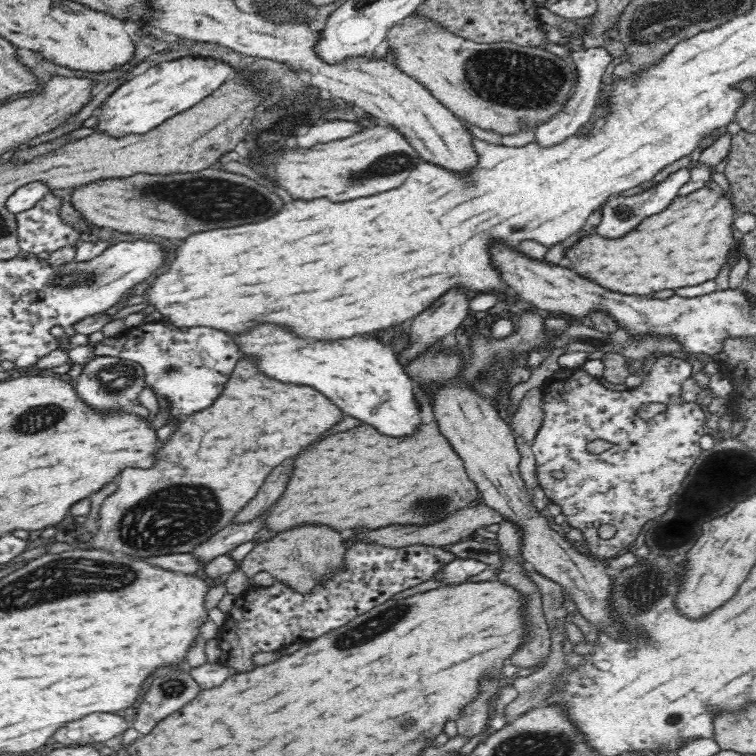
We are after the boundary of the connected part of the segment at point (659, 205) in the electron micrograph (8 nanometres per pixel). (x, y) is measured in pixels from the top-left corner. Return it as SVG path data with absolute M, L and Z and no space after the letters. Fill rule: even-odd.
M679 169L668 175L668 177L655 187L645 190L642 193L634 194L629 197L615 197L611 195L608 202L601 210L601 221L596 228L596 232L604 238L622 238L628 232L632 232L638 224L654 214L662 212L674 198L678 197L678 191L683 184L689 181L690 169Z

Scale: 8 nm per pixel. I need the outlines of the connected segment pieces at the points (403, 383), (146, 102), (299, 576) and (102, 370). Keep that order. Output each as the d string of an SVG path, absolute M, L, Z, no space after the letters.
M266 324L266 326L254 328L250 334L236 336L234 340L238 342L237 346L239 346L244 357L251 358L254 364L258 360L256 367L260 372L264 372L262 375L275 381L292 385L306 385L308 388L316 389L326 395L335 406L342 408L342 412L346 416L359 418L362 424L374 426L380 434L410 436L422 424L420 419L421 406L414 400L413 380L409 378L404 367L397 360L393 348L389 344L384 345L379 338L358 335L352 338L336 338L336 341L323 339L308 344L306 340L298 338L292 332L286 332L278 326Z
M182 57L156 63L143 74L122 83L98 108L98 125L92 132L109 134L121 138L127 134L146 134L148 130L160 126L162 122L180 114L209 97L217 88L234 77L230 65L215 59L202 57Z
M302 526L280 532L271 539L254 545L254 548L243 558L239 568L246 576L254 576L262 570L270 572L276 580L287 584L298 594L308 594L316 584L332 578L334 571L344 566L346 552L344 538L326 526Z
M100 356L85 364L82 375L77 379L77 395L90 408L102 412L128 412L138 416L148 416L149 411L138 400L138 394L145 387L146 374L142 366L118 357Z

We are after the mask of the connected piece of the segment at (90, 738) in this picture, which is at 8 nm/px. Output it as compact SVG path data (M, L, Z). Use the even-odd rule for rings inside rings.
M112 713L90 714L82 720L66 722L54 734L54 740L66 747L90 745L94 742L110 742L111 738L118 738L116 734L128 728L124 718Z

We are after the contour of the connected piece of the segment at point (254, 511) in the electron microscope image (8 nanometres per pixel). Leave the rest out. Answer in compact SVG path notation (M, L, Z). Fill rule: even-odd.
M290 460L282 462L282 466L276 466L276 468L272 470L272 474L266 478L264 486L258 490L256 498L252 498L252 500L248 502L248 506L244 506L244 508L234 516L232 522L252 522L252 520L258 518L264 510L268 510L268 508L280 498L280 494L284 492L284 486L286 486L286 482L288 482L288 474L292 474L292 464L290 464Z

